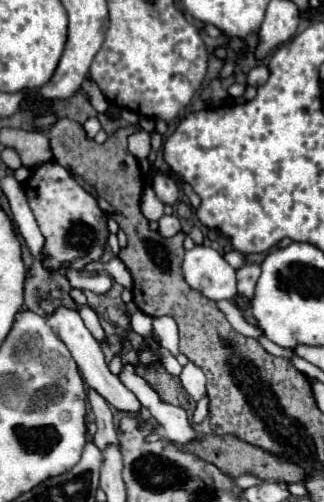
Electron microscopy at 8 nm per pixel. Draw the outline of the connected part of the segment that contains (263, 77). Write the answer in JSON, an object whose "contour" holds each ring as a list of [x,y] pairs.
{"contour":[[[256,66],[256,68],[250,70],[250,74],[248,74],[248,84],[258,88],[258,86],[262,86],[262,84],[268,80],[268,76],[270,76],[268,66]]]}

